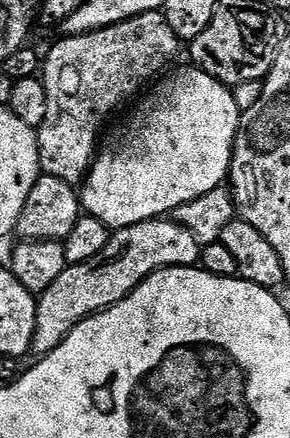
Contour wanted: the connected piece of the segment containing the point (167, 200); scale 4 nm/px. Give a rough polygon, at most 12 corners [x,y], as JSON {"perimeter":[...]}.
{"perimeter":[[177,70],[91,167],[89,217],[121,228],[219,189],[233,89]]}

